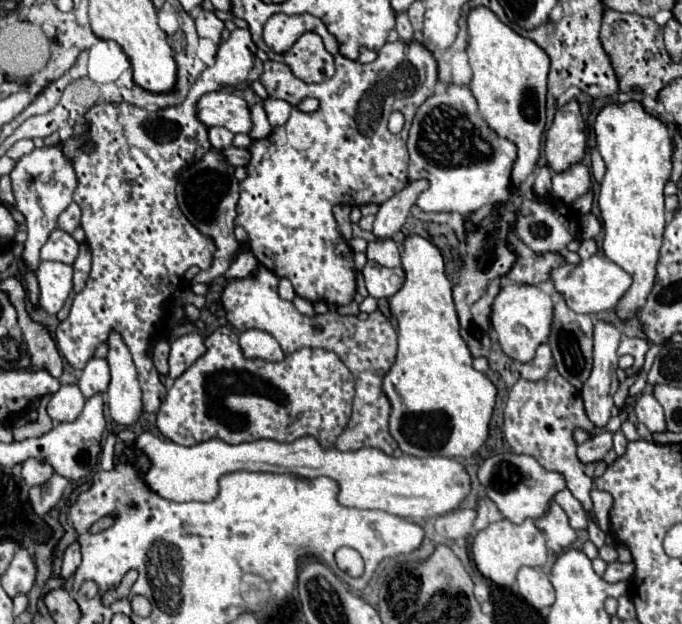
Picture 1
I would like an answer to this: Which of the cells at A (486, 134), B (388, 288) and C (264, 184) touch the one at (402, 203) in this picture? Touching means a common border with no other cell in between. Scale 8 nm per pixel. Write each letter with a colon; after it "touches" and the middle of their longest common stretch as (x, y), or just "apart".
A: touches (423, 190)
B: apart
C: touches (393, 194)

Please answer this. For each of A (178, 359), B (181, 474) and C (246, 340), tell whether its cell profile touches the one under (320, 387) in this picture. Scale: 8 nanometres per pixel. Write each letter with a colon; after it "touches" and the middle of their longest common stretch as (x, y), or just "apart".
A: touches (194, 361)
B: touches (244, 441)
C: touches (255, 357)

